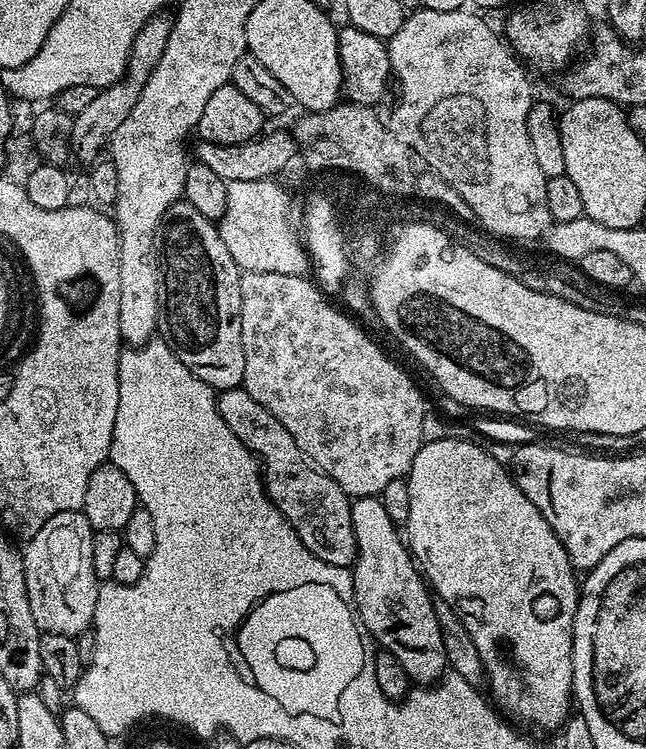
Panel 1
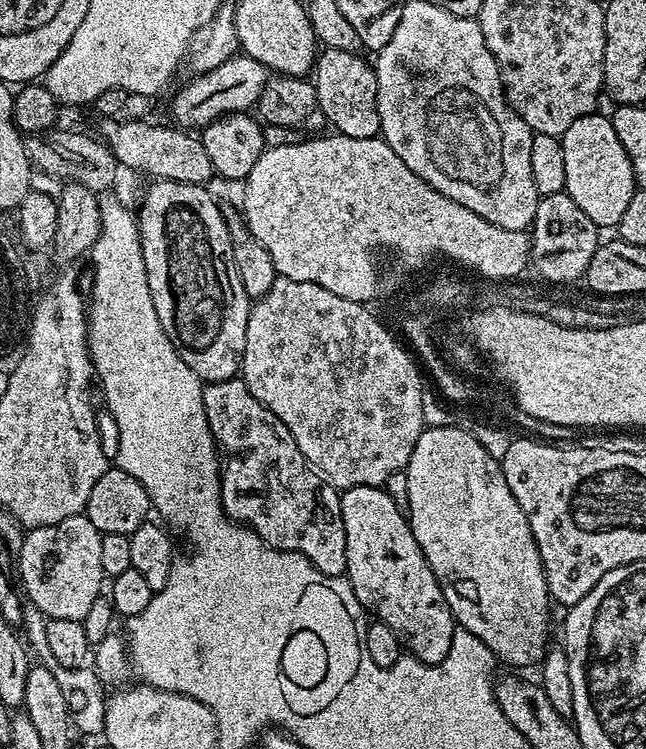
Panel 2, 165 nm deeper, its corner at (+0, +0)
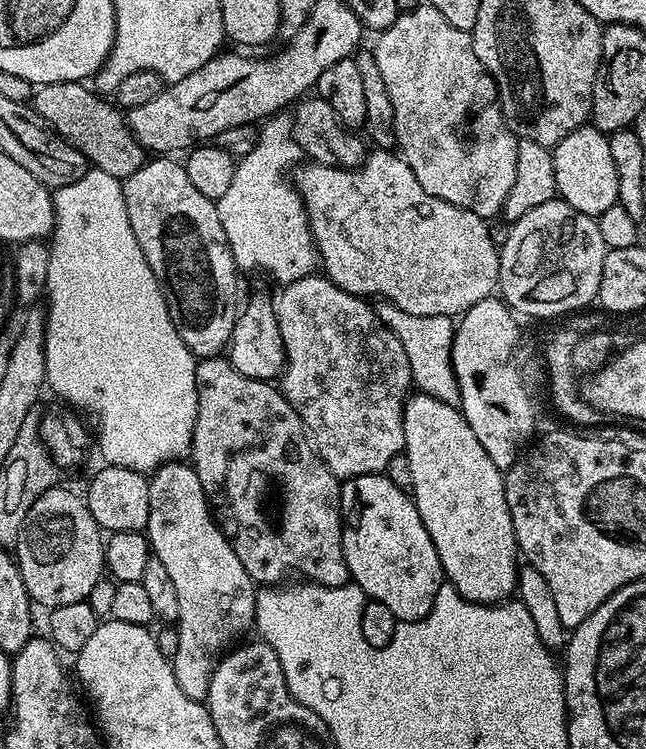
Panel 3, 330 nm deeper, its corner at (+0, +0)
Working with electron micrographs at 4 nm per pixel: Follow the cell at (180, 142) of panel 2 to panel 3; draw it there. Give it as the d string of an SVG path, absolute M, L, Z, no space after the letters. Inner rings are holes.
M50 82L39 85L33 91L30 103L61 138L88 159L91 167L106 170L106 174L123 181L143 166L146 149L134 138L125 113L87 83Z

